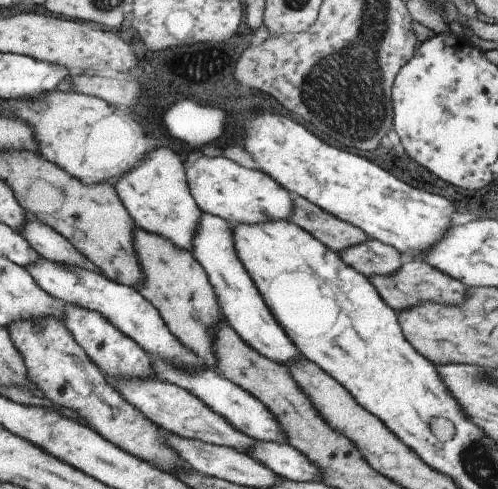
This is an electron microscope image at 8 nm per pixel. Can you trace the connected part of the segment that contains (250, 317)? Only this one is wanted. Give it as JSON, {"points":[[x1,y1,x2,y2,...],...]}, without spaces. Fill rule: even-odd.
{"points":[[203,212,203,220,199,224,199,232,193,242,193,256,197,256,199,264,209,272,213,286,221,292,221,304,225,304,225,316,229,316,229,324,237,330,237,334,263,356,279,362,279,364,295,364,303,360,303,352,297,344,287,336,283,326,271,314,265,304,264,294,257,288,256,281,249,276,233,240,233,224,228,220]]}

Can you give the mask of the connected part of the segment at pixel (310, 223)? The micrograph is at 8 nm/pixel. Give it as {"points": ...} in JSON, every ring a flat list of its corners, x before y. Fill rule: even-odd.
{"points":[[295,195,293,206,292,221,337,254,368,239,356,226,327,214,303,197]]}

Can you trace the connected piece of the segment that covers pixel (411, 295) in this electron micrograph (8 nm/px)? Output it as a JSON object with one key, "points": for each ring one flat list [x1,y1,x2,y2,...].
{"points":[[403,258,401,268,395,274,368,276,367,278,381,297,381,300,384,300,385,304,395,314,399,314,401,310,419,306,423,302,434,302,445,306,461,306,463,300,465,300,465,292,467,292,465,284,451,278,451,276,447,276,447,274,421,260]]}

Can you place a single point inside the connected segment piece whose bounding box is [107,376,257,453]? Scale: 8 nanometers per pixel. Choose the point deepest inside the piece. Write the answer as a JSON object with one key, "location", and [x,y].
{"location":[171,407]}

